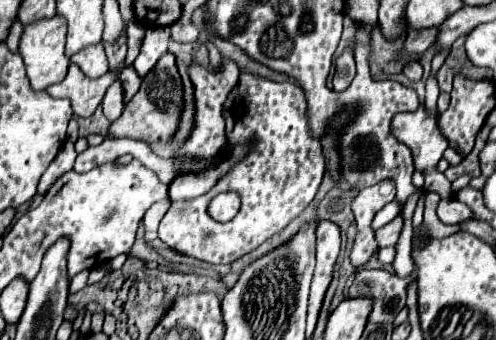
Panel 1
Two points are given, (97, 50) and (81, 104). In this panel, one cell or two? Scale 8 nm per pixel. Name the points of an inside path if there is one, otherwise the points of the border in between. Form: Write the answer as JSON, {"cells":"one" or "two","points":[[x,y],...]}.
{"cells":"two","points":[[71,62],[78,65],[82,73],[91,78],[102,77],[102,75],[105,75],[110,70]]}

